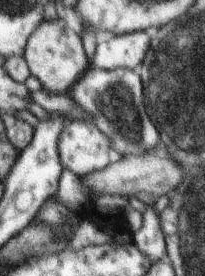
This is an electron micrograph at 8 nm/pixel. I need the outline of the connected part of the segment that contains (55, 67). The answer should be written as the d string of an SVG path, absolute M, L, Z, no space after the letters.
M44 19L30 35L24 48L24 59L28 63L30 73L42 83L42 87L50 94L68 94L74 82L88 67L88 57L84 51L81 37L70 29L64 19Z

